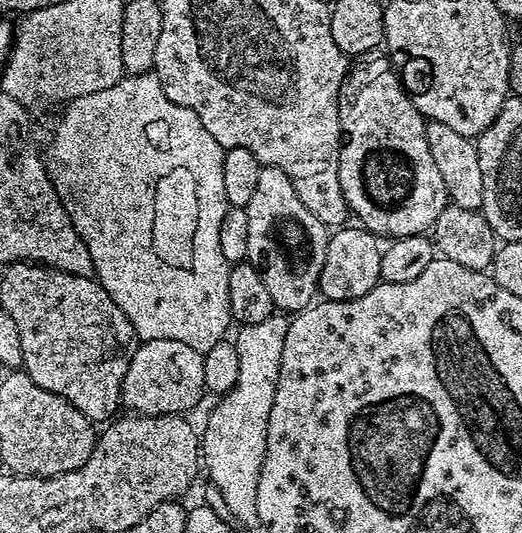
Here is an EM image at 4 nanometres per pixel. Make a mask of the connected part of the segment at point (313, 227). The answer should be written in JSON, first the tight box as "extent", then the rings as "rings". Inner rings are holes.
{"extent":[243,165,330,315],"rings":[[[274,165],[261,168],[251,203],[243,208],[247,211],[248,264],[263,275],[274,310],[285,315],[301,312],[318,296],[319,271],[323,271],[330,230],[303,207],[299,195],[295,195],[293,180]]]}

